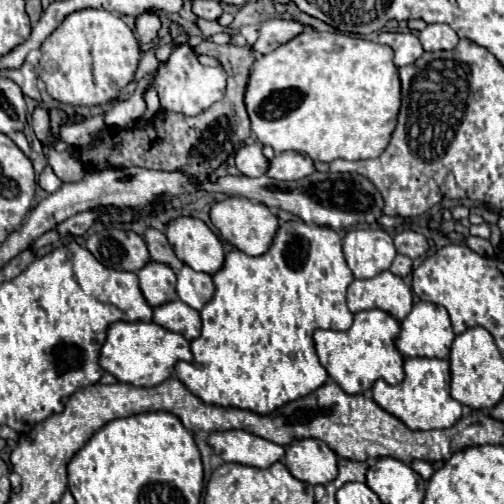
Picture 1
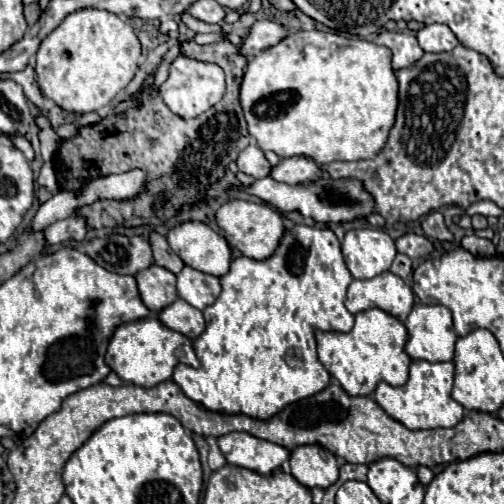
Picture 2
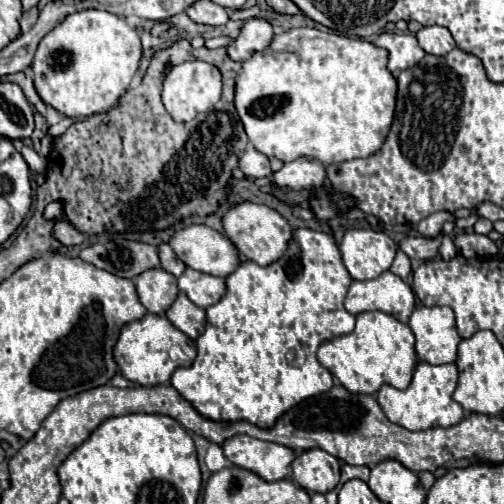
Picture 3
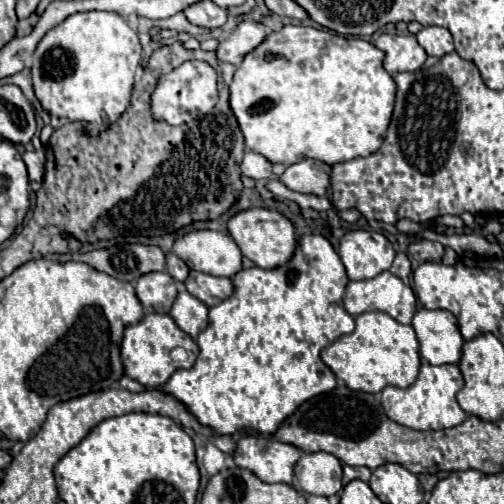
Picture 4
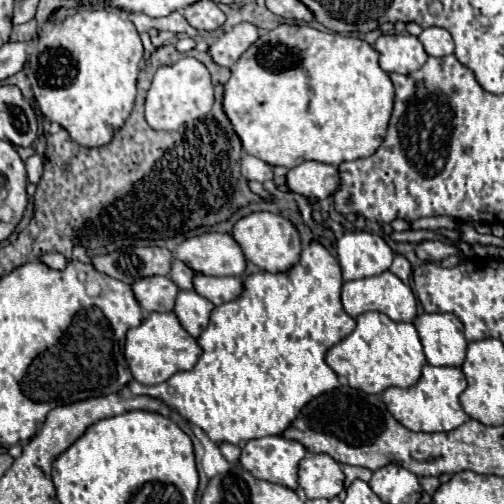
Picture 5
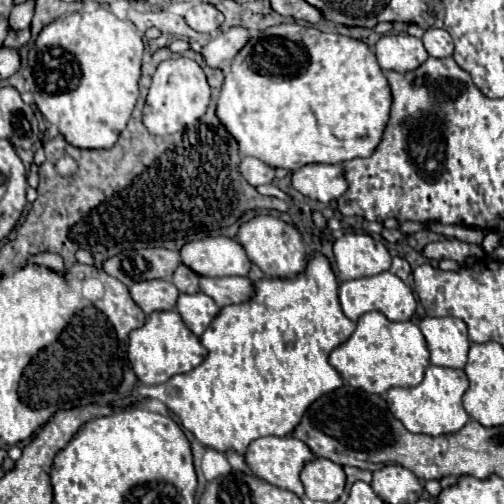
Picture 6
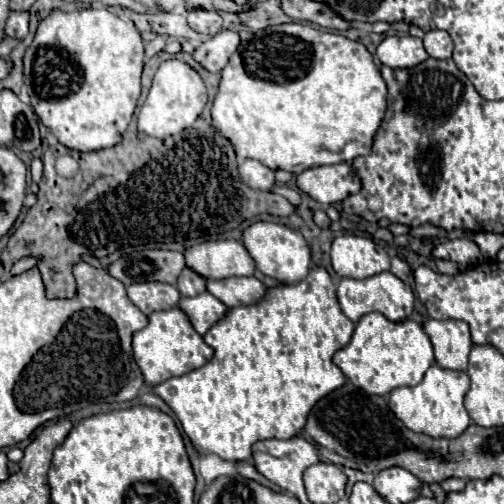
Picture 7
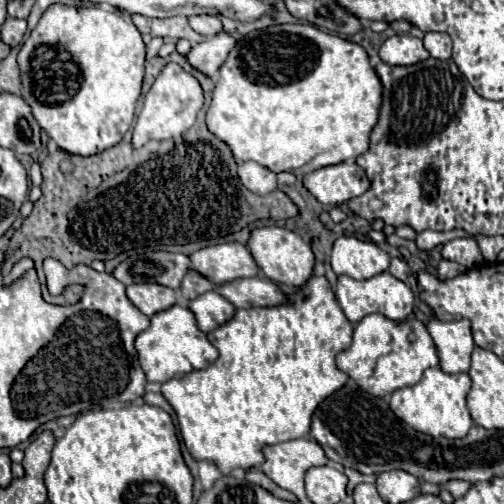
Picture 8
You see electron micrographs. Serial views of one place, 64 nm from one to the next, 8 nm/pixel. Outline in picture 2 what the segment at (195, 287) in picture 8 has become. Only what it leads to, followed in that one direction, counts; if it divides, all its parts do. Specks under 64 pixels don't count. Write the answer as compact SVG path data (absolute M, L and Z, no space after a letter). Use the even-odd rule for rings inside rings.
M154 232L150 236L150 244L152 244L152 252L156 256L156 264L158 266L162 266L162 268L166 268L166 270L170 270L174 274L178 274L184 268L184 262L170 250L170 246L168 246L168 242L166 242L164 236L160 236L160 234Z

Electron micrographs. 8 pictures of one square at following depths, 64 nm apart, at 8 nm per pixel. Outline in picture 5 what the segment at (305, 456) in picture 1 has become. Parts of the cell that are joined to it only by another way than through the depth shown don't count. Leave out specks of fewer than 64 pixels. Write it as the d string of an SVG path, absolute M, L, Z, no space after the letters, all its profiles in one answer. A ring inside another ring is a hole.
M306 454L306 458L300 462L298 476L306 498L332 500L344 490L342 466L328 454Z

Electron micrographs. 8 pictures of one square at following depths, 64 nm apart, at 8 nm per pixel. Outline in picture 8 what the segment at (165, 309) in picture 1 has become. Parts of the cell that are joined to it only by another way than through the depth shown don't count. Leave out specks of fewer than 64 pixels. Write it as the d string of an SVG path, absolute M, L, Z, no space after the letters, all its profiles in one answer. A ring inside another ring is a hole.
M216 290L206 292L204 296L198 296L196 300L192 300L188 304L188 308L194 312L200 330L204 332L212 332L218 326L226 324L228 320L234 318L236 314L236 306L230 304L222 294L218 294Z

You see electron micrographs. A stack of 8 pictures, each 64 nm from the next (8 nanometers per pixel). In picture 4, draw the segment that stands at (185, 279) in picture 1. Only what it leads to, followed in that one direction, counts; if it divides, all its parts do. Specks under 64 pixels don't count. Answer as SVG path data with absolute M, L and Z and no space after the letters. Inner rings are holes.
M192 270L186 280L186 290L202 300L208 306L220 304L220 300L226 300L234 294L234 282L230 278L216 278L204 272Z

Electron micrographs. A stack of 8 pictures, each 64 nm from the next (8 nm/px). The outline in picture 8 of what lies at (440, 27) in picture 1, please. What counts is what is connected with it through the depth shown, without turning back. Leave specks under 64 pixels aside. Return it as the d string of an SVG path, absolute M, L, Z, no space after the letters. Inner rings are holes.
M426 32L424 48L430 52L432 58L448 60L452 54L452 40L448 34L442 34L442 32Z

